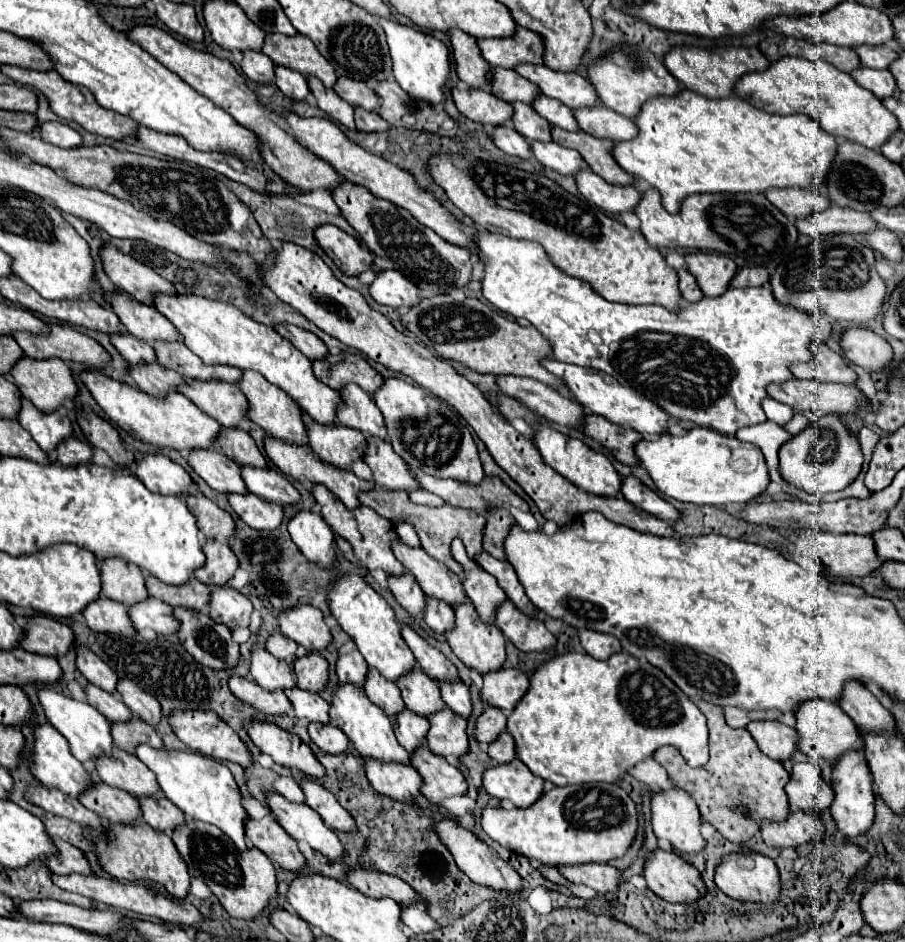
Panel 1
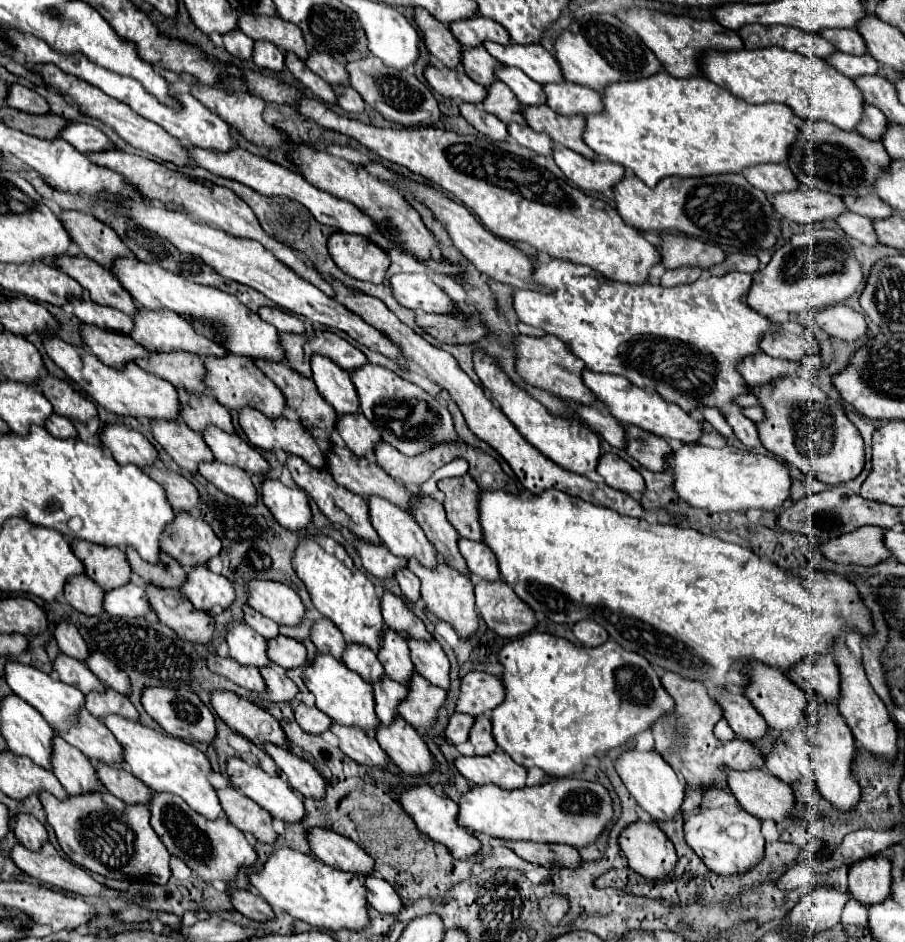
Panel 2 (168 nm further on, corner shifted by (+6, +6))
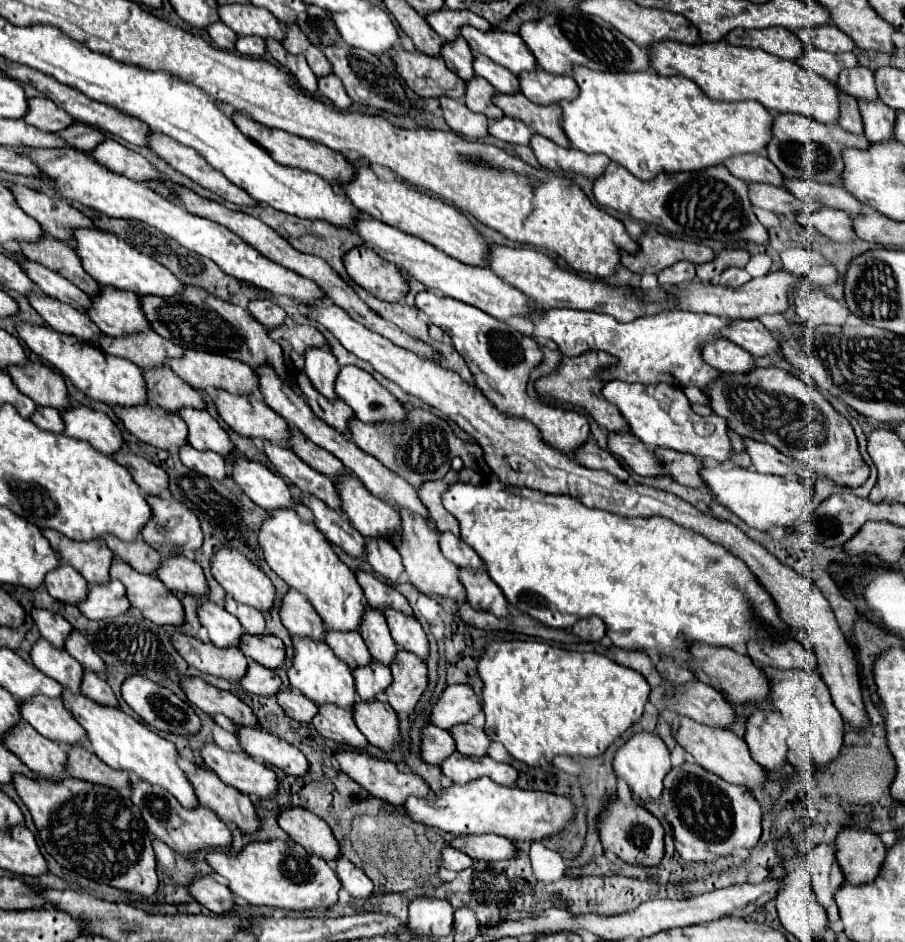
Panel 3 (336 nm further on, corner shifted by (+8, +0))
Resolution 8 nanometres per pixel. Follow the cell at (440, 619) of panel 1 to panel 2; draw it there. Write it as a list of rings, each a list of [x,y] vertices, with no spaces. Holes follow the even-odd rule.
[[[407,567],[395,571],[395,579],[397,579],[401,591],[405,593],[405,597],[409,601],[419,601],[421,599],[419,597],[419,581],[417,581],[417,575],[413,575]]]

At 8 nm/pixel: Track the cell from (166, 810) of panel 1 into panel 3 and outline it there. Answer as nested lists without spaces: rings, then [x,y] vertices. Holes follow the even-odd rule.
[[[71,747],[67,749],[67,755],[69,755],[69,765],[67,765],[69,777],[83,779],[95,785],[105,785],[111,789],[131,789],[129,773],[107,767],[91,749]]]

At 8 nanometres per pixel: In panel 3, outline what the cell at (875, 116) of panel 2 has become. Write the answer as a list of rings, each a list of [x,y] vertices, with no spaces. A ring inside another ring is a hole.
[[[839,91],[839,101],[841,101],[841,117],[839,117],[839,125],[849,131],[849,133],[863,133],[863,117],[859,115],[859,103],[855,97],[841,93]]]

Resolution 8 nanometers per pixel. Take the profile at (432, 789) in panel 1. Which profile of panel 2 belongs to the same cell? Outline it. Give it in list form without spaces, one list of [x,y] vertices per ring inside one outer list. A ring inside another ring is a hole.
[[[395,715],[389,725],[379,725],[375,729],[375,739],[391,761],[407,775],[427,775],[437,765],[425,741],[399,715]]]

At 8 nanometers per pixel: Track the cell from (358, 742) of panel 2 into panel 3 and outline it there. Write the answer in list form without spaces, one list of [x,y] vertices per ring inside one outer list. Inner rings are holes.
[[[335,705],[319,707],[319,713],[313,719],[313,727],[325,739],[339,741],[351,749],[367,749],[369,745],[365,735],[357,729],[353,721],[353,713],[339,709]]]

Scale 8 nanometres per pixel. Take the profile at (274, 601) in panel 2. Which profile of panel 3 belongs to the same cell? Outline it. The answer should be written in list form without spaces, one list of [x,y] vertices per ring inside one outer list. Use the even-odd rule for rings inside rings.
[[[219,549],[211,559],[213,577],[235,601],[263,613],[273,609],[275,587],[269,577],[235,549]]]

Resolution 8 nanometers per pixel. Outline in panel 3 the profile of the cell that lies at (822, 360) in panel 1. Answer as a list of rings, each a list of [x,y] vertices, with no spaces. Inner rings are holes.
[[[731,321],[723,335],[749,351],[753,357],[767,357],[773,351],[779,351],[777,337],[759,321]]]

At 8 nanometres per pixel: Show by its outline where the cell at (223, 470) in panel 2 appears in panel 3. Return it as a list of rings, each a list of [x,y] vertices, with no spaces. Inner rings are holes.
[[[189,445],[189,447],[179,449],[179,457],[183,465],[189,467],[191,471],[197,471],[205,477],[219,479],[219,481],[227,479],[227,461],[213,451],[197,451]]]

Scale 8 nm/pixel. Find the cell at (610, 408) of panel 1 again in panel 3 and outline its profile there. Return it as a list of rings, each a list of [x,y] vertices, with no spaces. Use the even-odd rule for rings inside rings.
[[[615,379],[605,383],[603,397],[621,411],[631,433],[639,437],[647,447],[667,447],[681,453],[691,453],[697,459],[727,461],[731,457],[731,443],[727,439],[727,421],[719,415],[709,415],[709,417],[697,415],[691,409],[689,399],[681,389],[669,387],[665,383],[639,385],[639,383],[621,383]]]

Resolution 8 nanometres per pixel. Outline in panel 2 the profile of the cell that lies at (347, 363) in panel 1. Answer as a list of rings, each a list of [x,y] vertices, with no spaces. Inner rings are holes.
[[[325,327],[323,329],[305,329],[301,335],[297,335],[297,333],[281,333],[279,343],[281,343],[283,349],[287,349],[287,363],[295,371],[299,371],[301,375],[305,375],[305,377],[311,377],[309,361],[311,361],[313,353],[321,353],[321,355],[329,357],[331,361],[337,361],[337,365],[341,365],[341,369],[345,369],[345,371],[353,371],[357,365],[367,363],[367,357],[359,349],[355,349],[345,339],[341,339],[337,333],[333,333],[333,331],[325,329]]]

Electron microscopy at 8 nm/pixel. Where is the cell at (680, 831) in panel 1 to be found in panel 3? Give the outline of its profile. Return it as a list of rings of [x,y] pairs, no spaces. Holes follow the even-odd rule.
[[[637,733],[623,747],[617,749],[615,759],[613,759],[613,771],[619,779],[623,779],[629,785],[629,789],[633,791],[633,795],[637,799],[641,799],[643,803],[647,803],[647,801],[659,803],[661,793],[663,793],[663,779],[671,771],[669,749],[661,741],[661,737],[657,737],[653,733]]]

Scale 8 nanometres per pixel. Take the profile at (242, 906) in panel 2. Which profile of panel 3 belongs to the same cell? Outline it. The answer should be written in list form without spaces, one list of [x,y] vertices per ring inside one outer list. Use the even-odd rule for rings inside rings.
[[[201,877],[201,879],[193,881],[189,891],[201,905],[205,905],[209,911],[213,911],[217,915],[229,915],[237,907],[231,889],[227,885],[215,881],[213,877]]]

